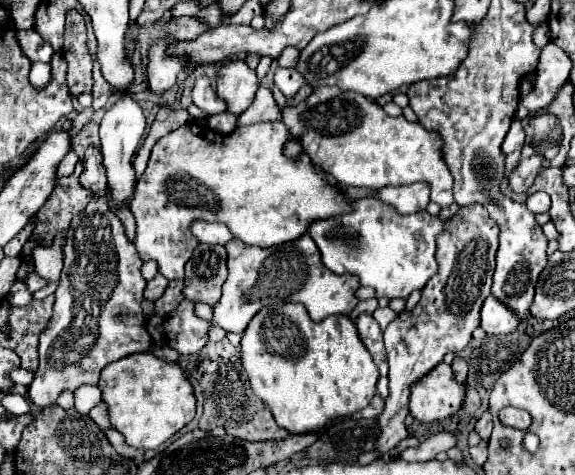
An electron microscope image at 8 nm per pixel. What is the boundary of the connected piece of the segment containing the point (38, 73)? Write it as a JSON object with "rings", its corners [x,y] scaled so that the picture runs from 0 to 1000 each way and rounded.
{"rings":[[[56,133],[52,145],[52,175],[63,175],[63,183],[77,183],[87,166],[87,137],[83,133]]]}

